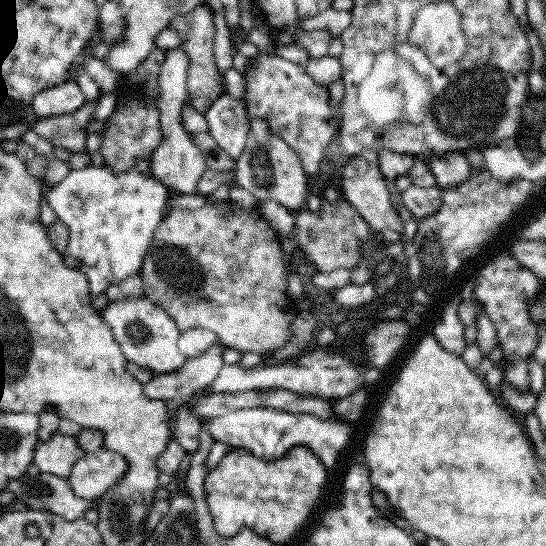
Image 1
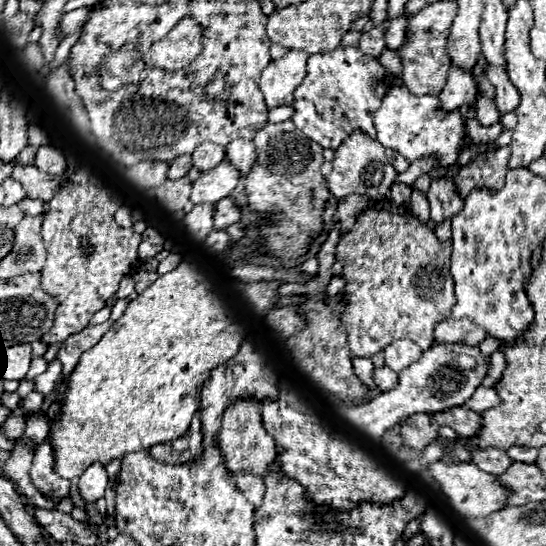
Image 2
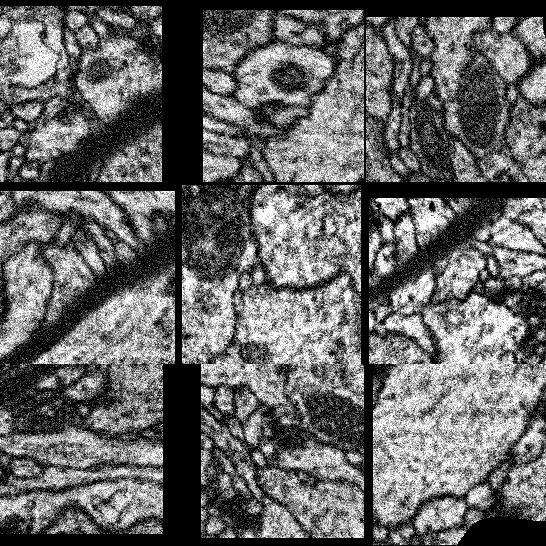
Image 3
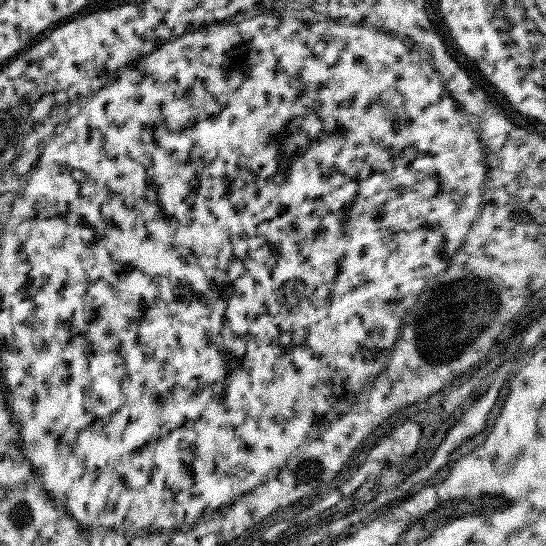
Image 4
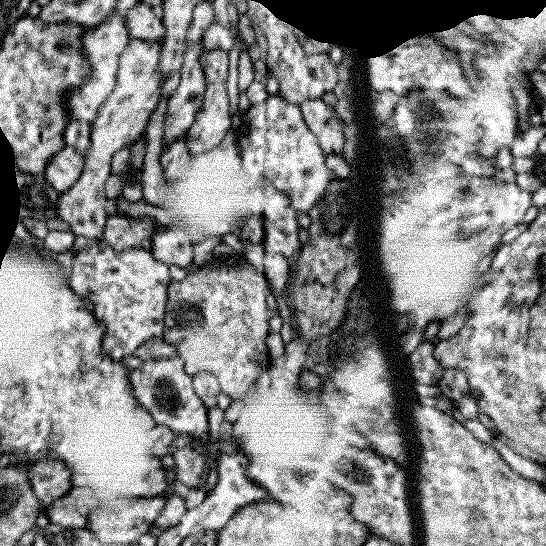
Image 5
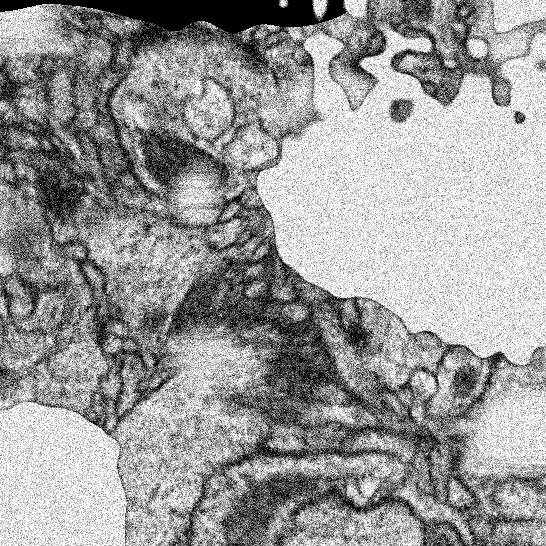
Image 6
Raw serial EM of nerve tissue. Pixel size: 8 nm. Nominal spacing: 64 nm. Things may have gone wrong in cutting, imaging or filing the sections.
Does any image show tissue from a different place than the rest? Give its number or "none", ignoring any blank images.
4

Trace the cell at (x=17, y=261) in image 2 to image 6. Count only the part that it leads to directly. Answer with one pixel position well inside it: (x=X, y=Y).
(x=22, y=352)

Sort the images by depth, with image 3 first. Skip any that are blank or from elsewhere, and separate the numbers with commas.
3, 1, 6, 5, 2

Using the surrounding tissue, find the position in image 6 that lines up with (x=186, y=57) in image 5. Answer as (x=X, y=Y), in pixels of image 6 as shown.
(x=440, y=80)

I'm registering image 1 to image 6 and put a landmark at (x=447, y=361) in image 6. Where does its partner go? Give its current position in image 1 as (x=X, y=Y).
(x=160, y=318)

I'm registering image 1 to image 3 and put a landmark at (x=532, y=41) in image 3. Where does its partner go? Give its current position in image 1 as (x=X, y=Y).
(x=60, y=460)

